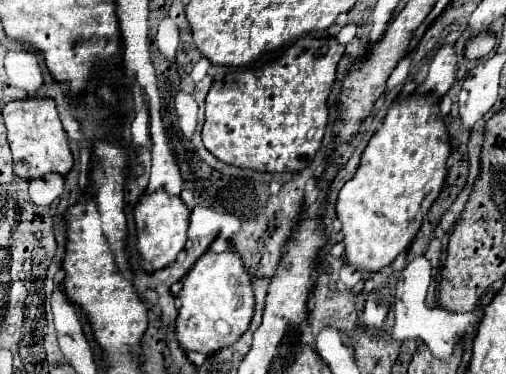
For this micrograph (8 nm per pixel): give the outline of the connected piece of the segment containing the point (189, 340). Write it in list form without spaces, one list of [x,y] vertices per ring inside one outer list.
[[[225,250],[221,254],[205,252],[183,280],[179,300],[181,308],[175,320],[175,338],[185,352],[195,350],[203,354],[213,354],[235,344],[249,328],[255,306],[249,274],[245,274],[241,258],[237,258],[233,250]]]

